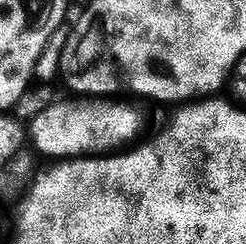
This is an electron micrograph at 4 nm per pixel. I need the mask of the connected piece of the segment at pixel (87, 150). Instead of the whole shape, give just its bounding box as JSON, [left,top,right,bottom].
[29,97,139,157]

